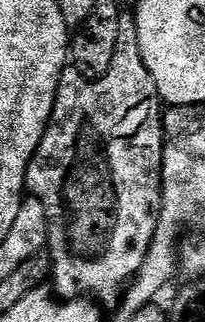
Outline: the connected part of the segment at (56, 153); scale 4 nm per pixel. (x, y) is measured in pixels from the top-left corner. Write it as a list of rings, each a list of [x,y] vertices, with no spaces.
[[[124,17],[120,21],[120,37],[116,41],[116,57],[112,57],[112,69],[108,69],[108,73],[102,79],[77,82],[70,83],[70,75],[66,73],[60,77],[52,117],[48,121],[40,145],[32,157],[30,168],[26,170],[26,191],[40,201],[40,205],[44,207],[46,214],[46,224],[50,230],[46,234],[46,245],[50,257],[49,278],[52,283],[54,279],[55,289],[53,288],[53,290],[63,300],[93,297],[105,306],[105,304],[110,305],[119,302],[124,288],[144,265],[144,257],[148,257],[148,249],[152,245],[152,237],[156,233],[156,225],[162,212],[162,152],[164,150],[162,116],[164,104],[158,95],[156,81],[152,81],[152,77],[144,65],[144,57],[140,53],[140,45],[138,44],[138,30],[133,18]]]

